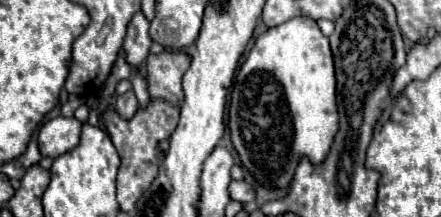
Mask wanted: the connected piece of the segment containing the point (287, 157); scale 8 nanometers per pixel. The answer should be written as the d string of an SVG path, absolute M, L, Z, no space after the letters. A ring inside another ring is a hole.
M294 17L278 27L272 27L272 29L266 29L264 33L258 35L250 55L246 57L246 61L242 63L238 75L236 75L236 83L234 83L234 89L232 89L232 95L230 95L230 107L228 107L228 127L230 127L230 137L232 137L232 145L236 149L236 153L240 155L240 161L242 161L242 167L246 167L246 171L254 177L256 183L268 187L268 189L288 189L292 185L292 179L294 179L294 171L300 163L300 159L308 159L312 165L320 165L324 163L324 159L328 157L328 151L332 147L332 141L338 133L338 125L340 125L340 115L338 115L338 109L336 109L336 71L334 71L334 57L332 57L332 51L330 49L330 43L328 37L320 31L320 27L316 25L314 19L310 17Z

